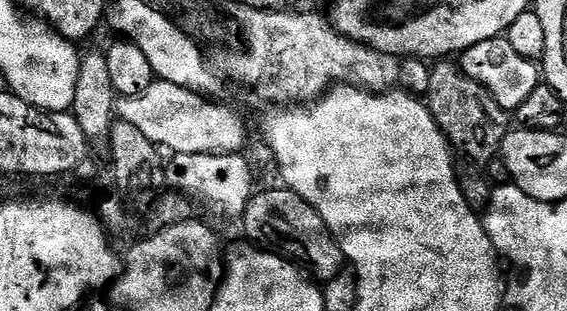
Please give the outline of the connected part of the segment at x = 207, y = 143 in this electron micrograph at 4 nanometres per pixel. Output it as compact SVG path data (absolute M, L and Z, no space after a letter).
M153 81L142 96L133 98L120 98L116 103L116 113L119 121L126 124L134 124L158 147L173 155L178 153L206 153L206 154L239 154L244 150L244 122L228 106L219 106L211 97L198 94L194 90L187 90L178 84Z

